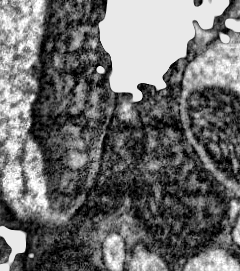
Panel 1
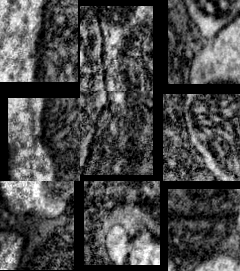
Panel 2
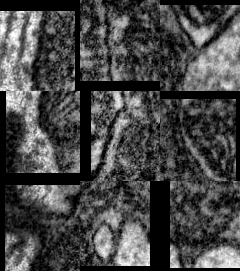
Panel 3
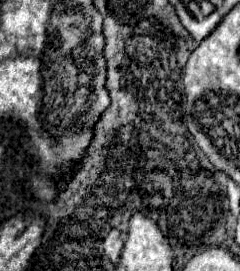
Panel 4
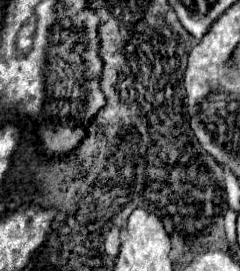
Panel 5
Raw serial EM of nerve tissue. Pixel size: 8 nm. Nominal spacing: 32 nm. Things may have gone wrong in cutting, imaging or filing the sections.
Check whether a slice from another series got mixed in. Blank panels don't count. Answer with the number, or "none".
none

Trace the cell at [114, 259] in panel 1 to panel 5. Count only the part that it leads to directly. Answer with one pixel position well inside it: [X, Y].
[113, 241]

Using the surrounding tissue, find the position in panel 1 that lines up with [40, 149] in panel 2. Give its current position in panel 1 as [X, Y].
[32, 142]

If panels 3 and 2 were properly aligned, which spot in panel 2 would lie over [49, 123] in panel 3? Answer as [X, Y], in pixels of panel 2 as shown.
[52, 138]

